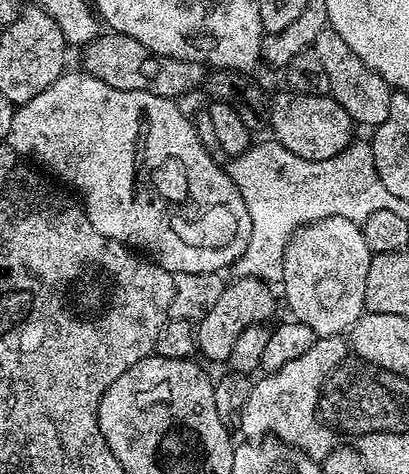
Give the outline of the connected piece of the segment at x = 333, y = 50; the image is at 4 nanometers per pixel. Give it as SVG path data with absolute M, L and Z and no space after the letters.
M331 28L318 35L314 49L318 60L322 60L322 68L326 68L326 76L330 80L328 89L330 97L338 104L342 104L342 108L346 108L346 112L357 127L380 126L382 120L386 120L386 115L390 112L393 87L389 86L386 80L382 80L382 76L378 76L374 68L362 64L362 60L354 56L350 44L346 44L346 40L342 40L342 36L338 36L338 32L334 32Z

